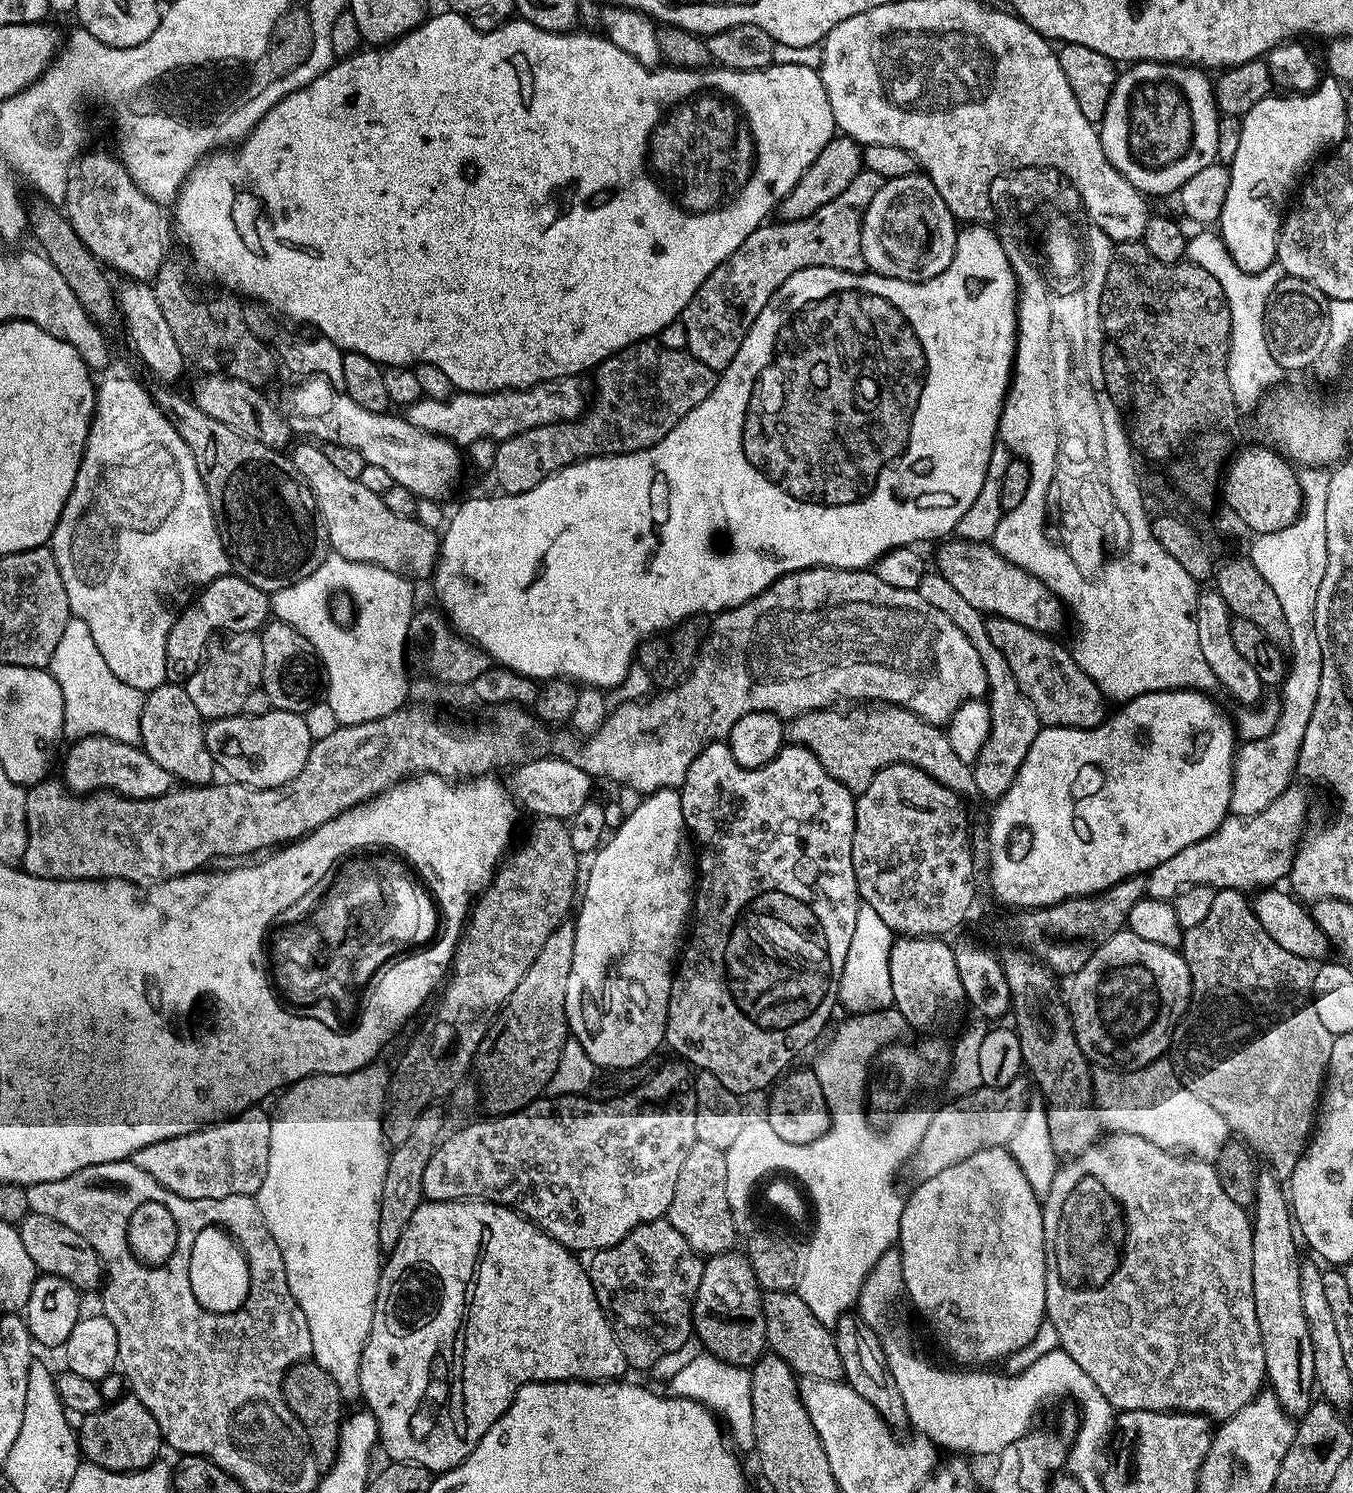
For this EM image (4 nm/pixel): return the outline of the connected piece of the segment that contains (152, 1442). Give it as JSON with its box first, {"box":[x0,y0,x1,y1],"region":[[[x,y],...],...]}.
{"box":[78,1394,162,1472],"region":[[[125,1394],[107,1406],[84,1417],[78,1430],[81,1457],[89,1464],[97,1464],[111,1472],[137,1472],[157,1463],[162,1449],[162,1437],[154,1414],[142,1406],[137,1396]]]}

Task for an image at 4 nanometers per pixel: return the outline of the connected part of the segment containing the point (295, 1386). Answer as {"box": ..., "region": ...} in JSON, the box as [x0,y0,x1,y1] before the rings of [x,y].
{"box":[284,1362,346,1470],"region":[[[314,1362],[295,1364],[284,1376],[284,1397],[306,1430],[314,1462],[322,1470],[333,1468],[340,1446],[340,1426],[346,1419],[346,1401],[338,1386],[334,1386],[334,1378],[330,1378],[330,1374],[326,1374],[326,1370]]]}

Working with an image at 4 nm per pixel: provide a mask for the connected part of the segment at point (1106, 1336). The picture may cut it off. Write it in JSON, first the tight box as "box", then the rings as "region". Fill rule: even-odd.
{"box":[1041,1132,1266,1422],"region":[[[1117,1132],[1108,1136],[1108,1138],[1104,1139],[1103,1137],[1100,1141],[1092,1144],[1085,1152],[1081,1152],[1079,1156],[1071,1157],[1059,1165],[1050,1185],[1050,1190],[1048,1190],[1046,1196],[1044,1197],[1044,1203],[1041,1205],[1043,1210],[1044,1250],[1048,1259],[1054,1258],[1056,1224],[1059,1223],[1059,1220],[1057,1220],[1057,1213],[1061,1201],[1065,1200],[1067,1195],[1070,1195],[1071,1191],[1074,1190],[1082,1178],[1086,1176],[1093,1176],[1094,1178],[1098,1178],[1098,1182],[1108,1185],[1109,1194],[1111,1194],[1112,1197],[1119,1202],[1120,1208],[1124,1212],[1124,1250],[1120,1254],[1120,1265],[1116,1267],[1116,1272],[1109,1278],[1106,1286],[1096,1286],[1091,1290],[1084,1286],[1076,1286],[1071,1288],[1069,1291],[1065,1291],[1065,1289],[1060,1286],[1060,1280],[1057,1280],[1054,1270],[1052,1270],[1052,1268],[1047,1268],[1045,1317],[1047,1318],[1047,1321],[1050,1321],[1054,1328],[1056,1328],[1059,1347],[1066,1350],[1067,1354],[1070,1355],[1070,1358],[1073,1358],[1074,1362],[1077,1362],[1078,1366],[1082,1367],[1082,1370],[1089,1375],[1096,1387],[1099,1388],[1099,1390],[1102,1391],[1102,1394],[1105,1395],[1106,1400],[1113,1406],[1113,1409],[1120,1412],[1128,1410],[1150,1410],[1151,1412],[1198,1412],[1201,1416],[1207,1416],[1208,1419],[1213,1422],[1226,1421],[1234,1414],[1238,1414],[1238,1410],[1242,1410],[1242,1406],[1246,1406],[1249,1402],[1251,1402],[1257,1394],[1261,1392],[1266,1384],[1266,1377],[1264,1374],[1266,1358],[1262,1354],[1262,1334],[1258,1330],[1258,1314],[1254,1310],[1254,1246],[1252,1245],[1252,1221],[1249,1213],[1242,1206],[1238,1206],[1238,1202],[1234,1202],[1227,1194],[1224,1193],[1222,1185],[1218,1183],[1218,1174],[1216,1173],[1215,1167],[1213,1167],[1209,1161],[1198,1160],[1196,1157],[1189,1156],[1187,1154],[1177,1154],[1175,1151],[1163,1148],[1162,1146],[1154,1146],[1154,1142],[1146,1142],[1146,1138],[1138,1138],[1134,1134]]]}

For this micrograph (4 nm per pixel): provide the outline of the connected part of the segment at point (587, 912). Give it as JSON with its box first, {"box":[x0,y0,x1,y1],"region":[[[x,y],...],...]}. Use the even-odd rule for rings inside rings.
{"box":[566,788,694,1070],"region":[[[659,788],[656,792],[647,793],[641,800],[644,801],[633,812],[631,809],[625,815],[620,827],[615,829],[603,841],[599,851],[591,857],[593,860],[592,869],[588,872],[588,885],[585,888],[583,885],[582,899],[579,901],[578,911],[575,913],[575,916],[577,916],[574,916],[576,926],[574,963],[570,965],[570,982],[566,982],[568,1031],[582,1046],[582,1050],[586,1050],[586,1054],[590,1054],[590,1058],[596,1063],[597,1069],[600,1070],[604,1070],[604,1068],[636,1068],[643,1060],[648,1060],[655,1054],[656,1047],[661,1047],[664,1044],[664,1031],[666,1030],[666,1018],[668,1017],[674,965],[678,960],[678,949],[681,947],[686,925],[694,912],[694,848],[690,843],[690,833],[684,826],[680,793],[674,788]]]}

